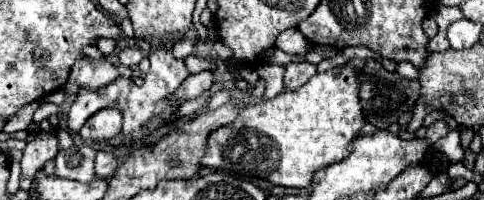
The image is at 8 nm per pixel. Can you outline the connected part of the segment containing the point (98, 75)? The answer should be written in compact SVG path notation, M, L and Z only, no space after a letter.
M100 59L100 61L94 61L94 65L88 63L88 61L74 63L68 81L76 83L80 89L98 91L100 87L112 83L116 77L118 77L116 67L110 61Z

